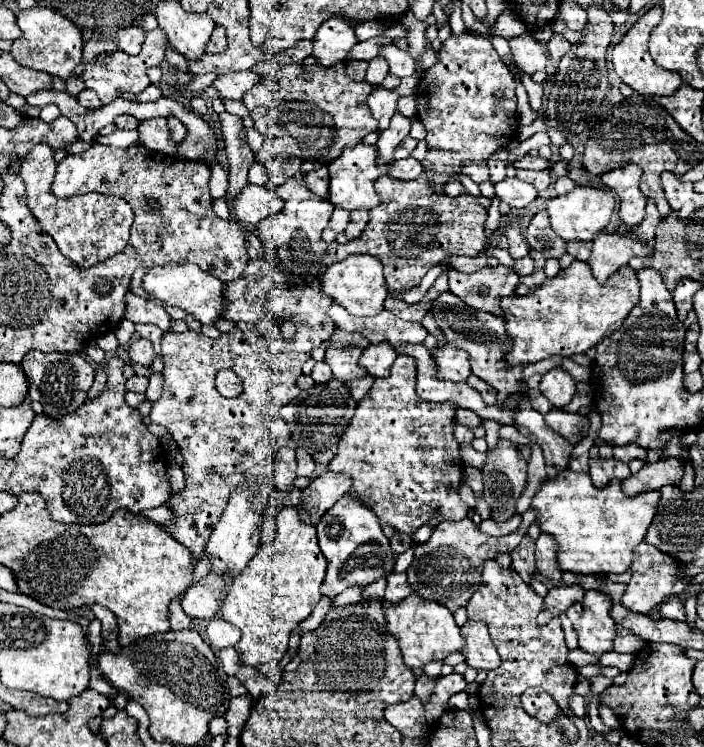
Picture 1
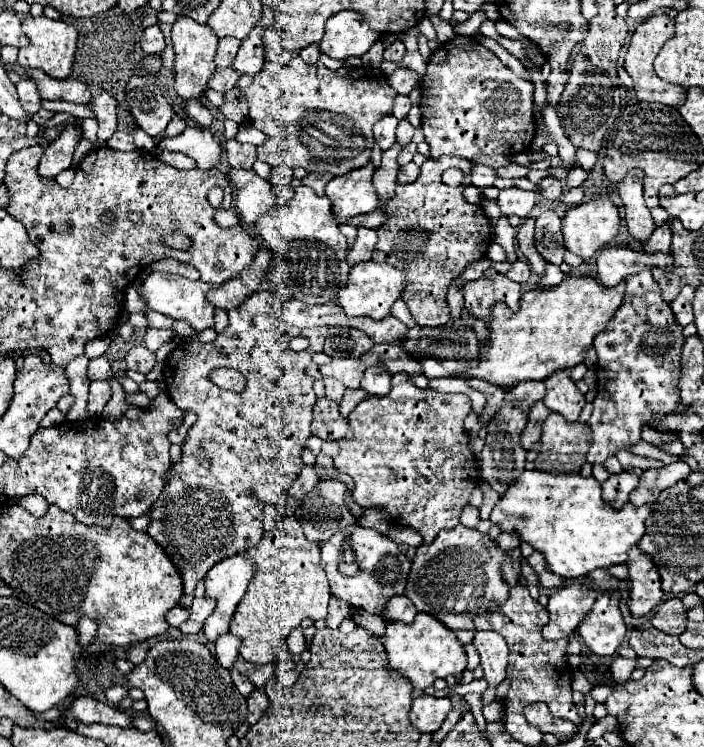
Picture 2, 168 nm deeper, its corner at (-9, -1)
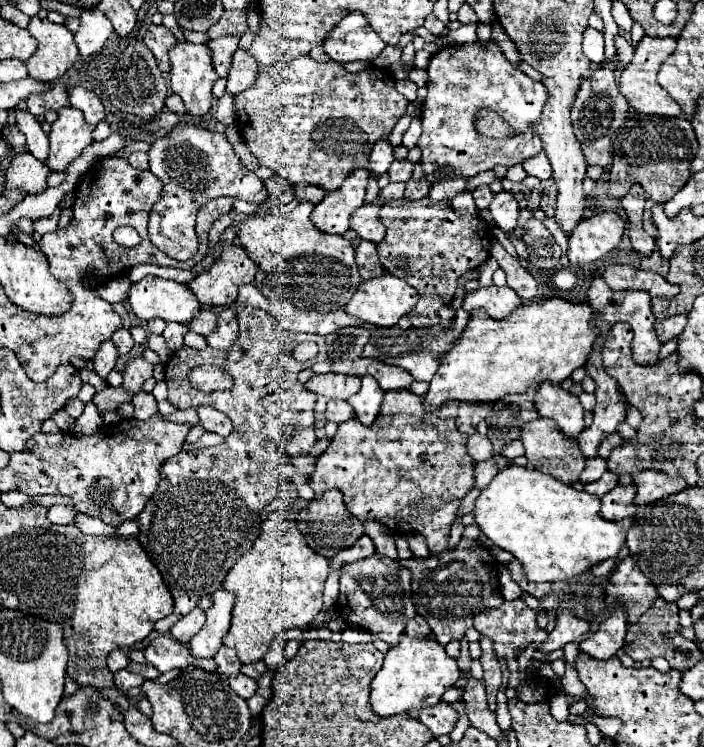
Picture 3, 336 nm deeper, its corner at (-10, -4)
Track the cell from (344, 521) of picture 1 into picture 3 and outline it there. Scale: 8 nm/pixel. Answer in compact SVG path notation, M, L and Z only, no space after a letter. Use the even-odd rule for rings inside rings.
M372 554L364 560L344 564L340 568L340 596L338 596L338 612L342 618L348 620L348 624L366 628L374 634L378 634L380 640L388 642L390 646L398 644L400 634L404 632L406 620L416 614L412 604L412 592L410 592L410 574L408 568L400 566L400 562L386 558L382 554Z

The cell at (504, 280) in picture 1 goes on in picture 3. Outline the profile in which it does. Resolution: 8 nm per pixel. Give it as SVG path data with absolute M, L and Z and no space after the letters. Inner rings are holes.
M488 286L478 288L474 292L468 292L464 296L464 310L472 312L476 308L486 308L492 318L506 318L514 308L522 304L522 298L510 288L510 286Z

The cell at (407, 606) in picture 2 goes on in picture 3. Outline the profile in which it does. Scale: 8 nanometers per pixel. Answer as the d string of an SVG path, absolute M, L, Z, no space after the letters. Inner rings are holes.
M416 614L416 616L408 618L406 634L408 636L426 636L426 634L432 634L432 632L430 632L430 626L426 624L426 620L420 614Z

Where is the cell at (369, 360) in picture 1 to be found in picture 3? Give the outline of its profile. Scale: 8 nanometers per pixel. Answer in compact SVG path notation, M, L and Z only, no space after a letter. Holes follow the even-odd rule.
M362 376L362 388L352 398L348 398L356 416L366 426L370 426L374 422L374 418L378 416L382 400L384 400L384 390L380 390L380 386L376 386L376 378L372 378L372 376Z

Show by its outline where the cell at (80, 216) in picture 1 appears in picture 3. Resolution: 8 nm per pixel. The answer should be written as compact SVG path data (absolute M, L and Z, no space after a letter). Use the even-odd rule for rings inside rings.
M64 106L64 110L58 110L58 120L52 124L50 132L50 152L46 160L48 168L66 170L66 166L94 142L92 132L94 126L88 126L80 110L72 106Z

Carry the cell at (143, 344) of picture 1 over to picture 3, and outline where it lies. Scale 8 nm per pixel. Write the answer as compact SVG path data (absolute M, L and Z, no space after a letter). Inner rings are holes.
M134 358L126 370L124 370L124 388L130 390L130 392L140 392L142 390L142 384L152 376L152 364L146 362L144 358Z

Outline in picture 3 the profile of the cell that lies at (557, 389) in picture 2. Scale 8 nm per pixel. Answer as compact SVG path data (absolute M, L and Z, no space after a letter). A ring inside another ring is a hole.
M552 382L540 384L534 404L538 414L556 420L564 434L576 438L584 430L584 408L578 396L570 394L562 386L552 386Z

